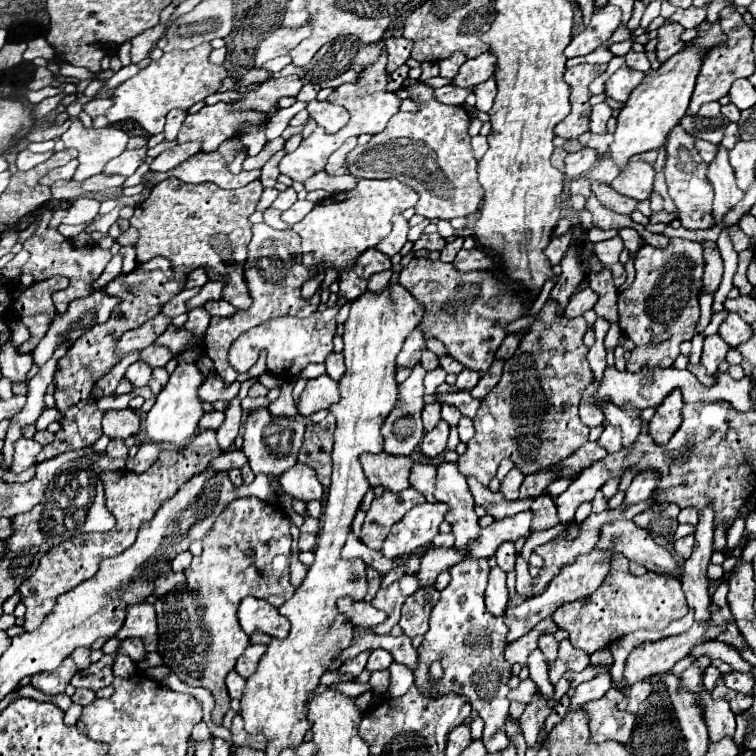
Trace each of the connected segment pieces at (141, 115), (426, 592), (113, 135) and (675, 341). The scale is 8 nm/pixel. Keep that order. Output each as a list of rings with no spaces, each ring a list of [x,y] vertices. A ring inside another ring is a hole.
[[[199,44],[197,48],[193,50],[173,50],[171,54],[163,54],[161,60],[155,60],[151,62],[147,68],[139,70],[139,74],[135,74],[133,78],[129,78],[127,82],[119,84],[115,88],[115,94],[113,94],[113,106],[105,112],[105,118],[115,124],[115,122],[121,122],[121,120],[133,120],[137,124],[141,124],[145,128],[147,134],[159,134],[163,132],[163,126],[165,126],[165,116],[169,110],[173,108],[191,108],[193,104],[205,100],[209,94],[215,94],[221,86],[221,80],[229,76],[229,72],[223,68],[223,66],[217,66],[217,64],[211,64],[207,58],[209,58],[209,52],[211,52],[211,44]]]
[[[421,588],[405,600],[399,620],[399,626],[403,628],[405,636],[415,638],[423,636],[429,630],[429,614],[437,600],[439,600],[437,588]]]
[[[73,118],[61,140],[67,148],[75,148],[79,152],[79,166],[73,178],[85,180],[99,174],[111,158],[119,156],[127,148],[129,136],[115,126],[99,130],[85,128],[79,118]]]
[[[671,238],[667,248],[645,244],[635,258],[635,282],[619,294],[619,326],[627,338],[635,342],[635,350],[627,360],[627,370],[641,370],[643,366],[669,368],[679,356],[679,346],[691,340],[699,322],[699,292],[703,286],[703,246],[699,242]],[[663,332],[671,332],[671,340],[661,346],[651,346],[651,340]]]

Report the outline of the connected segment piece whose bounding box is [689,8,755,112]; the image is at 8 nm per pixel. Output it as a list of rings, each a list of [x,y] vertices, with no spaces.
[[[725,8],[721,14],[719,14],[719,22],[721,22],[721,30],[727,34],[727,44],[725,46],[717,46],[713,48],[705,60],[703,60],[703,66],[701,66],[701,72],[699,72],[699,78],[697,78],[697,84],[695,84],[695,92],[691,96],[691,104],[689,104],[689,112],[697,112],[701,104],[705,102],[713,102],[713,100],[719,100],[723,98],[731,84],[737,80],[737,78],[749,78],[755,70],[755,64],[753,64],[753,50],[751,50],[751,44],[753,44],[753,30],[745,24],[743,16],[735,10],[735,8]]]

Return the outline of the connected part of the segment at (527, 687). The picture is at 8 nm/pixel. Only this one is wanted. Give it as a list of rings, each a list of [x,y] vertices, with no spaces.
[[[527,678],[525,682],[521,682],[515,690],[509,692],[509,700],[517,700],[517,702],[531,702],[533,700],[533,694],[537,692],[537,686],[531,678]]]

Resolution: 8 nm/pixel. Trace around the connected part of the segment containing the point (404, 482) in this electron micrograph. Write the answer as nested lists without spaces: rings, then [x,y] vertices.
[[[385,452],[361,454],[359,462],[371,486],[383,486],[393,492],[409,488],[409,470],[413,466],[409,456],[391,456]]]

